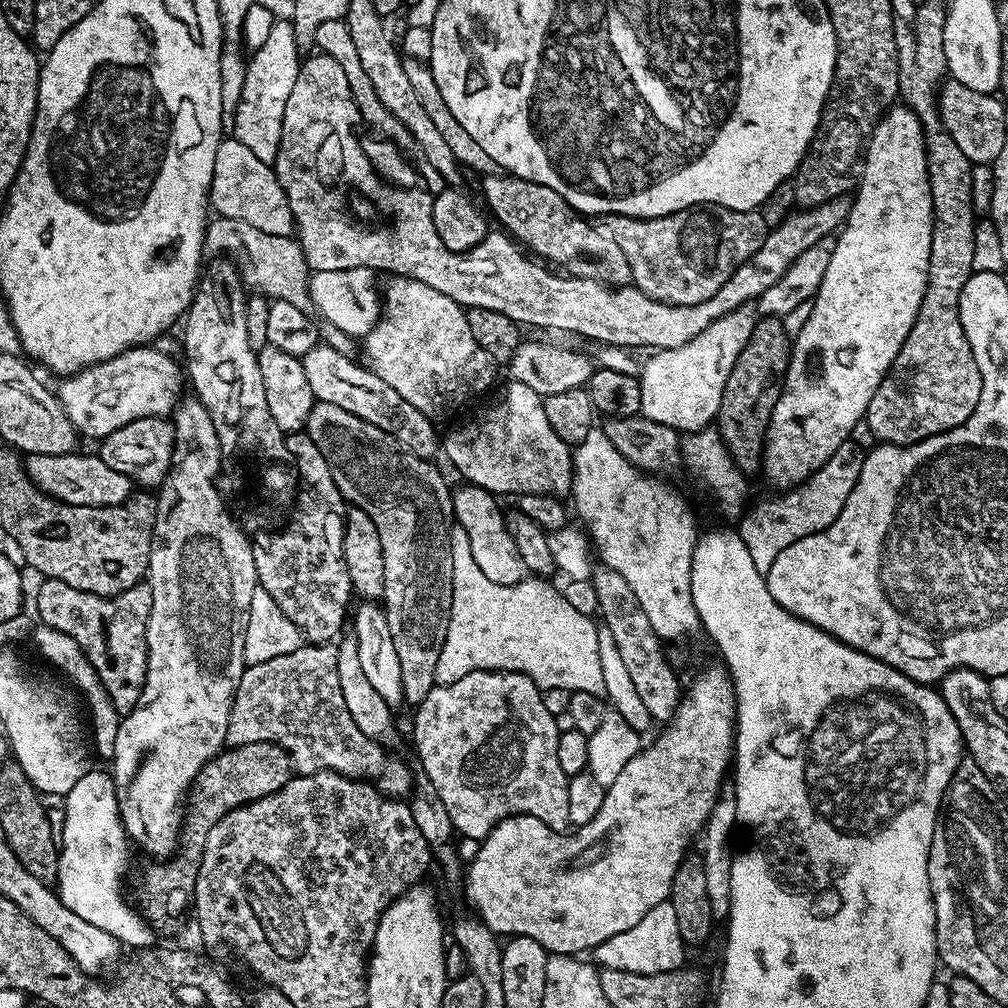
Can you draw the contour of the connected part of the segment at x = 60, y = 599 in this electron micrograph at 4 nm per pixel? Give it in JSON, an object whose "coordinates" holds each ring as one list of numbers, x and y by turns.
{"coordinates":[[44,578,39,582,40,589,36,592,36,612,40,615,39,623,62,630,62,634,70,634,70,638,74,638,74,642,82,646,90,666,94,666,102,686,108,691,108,696,114,702,116,709,133,708,142,694,142,686,146,678,146,662,148,661,146,630,152,605,151,586,146,582,141,582,117,596,99,596,90,594,86,590,74,590,74,586,66,586,66,582,61,580]]}

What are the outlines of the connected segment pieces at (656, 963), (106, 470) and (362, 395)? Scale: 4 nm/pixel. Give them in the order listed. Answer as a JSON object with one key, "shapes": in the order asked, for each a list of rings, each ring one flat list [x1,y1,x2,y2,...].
{"shapes":[[[671,901,654,906,638,926,608,938,592,950,592,956,603,969,625,970,627,973,658,974,681,969,684,965,686,945,678,931]],[[80,450,66,454,31,454,26,460,26,471,41,492,74,506,114,506,124,503,134,492,134,480,128,473,106,466,99,454,83,456]],[[323,342,310,349,302,359,310,390,317,401,334,403,350,414,380,427,400,440,417,458,429,461,433,459,435,452,438,452,437,425,426,414,422,414,422,410,410,406,410,402,406,402,406,398,402,398,398,390,386,386,382,378,372,373,371,367,363,363,355,364,352,356,344,356]]]}

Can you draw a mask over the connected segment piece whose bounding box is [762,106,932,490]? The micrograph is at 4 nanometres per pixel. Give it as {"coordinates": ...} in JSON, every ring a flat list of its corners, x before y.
{"coordinates":[[896,106,880,117,876,128,872,131,871,138,868,139,866,151,863,153,862,168,863,164,864,177,858,180,858,187,851,197,852,209,848,212,848,219,844,221,835,237,830,254,830,266,826,266,826,274,822,278,820,288,816,291,810,318,806,320,806,326,802,326,802,330,791,341,788,371,785,372,782,381,783,391,774,406,774,414,768,427,768,438,764,441,762,476,765,476,776,487,774,488,776,490,791,489,795,482,808,477,808,472,818,470,838,450,838,446,842,446,850,439,854,426,867,417,870,398,874,398,874,390,878,390,894,358,898,358,898,350,902,350,902,342,906,342,906,334,910,334,918,318,918,310,922,306,922,298,928,285,930,242,932,241,932,195,928,181,928,159,924,149,924,127,920,125,918,118,909,108]]}

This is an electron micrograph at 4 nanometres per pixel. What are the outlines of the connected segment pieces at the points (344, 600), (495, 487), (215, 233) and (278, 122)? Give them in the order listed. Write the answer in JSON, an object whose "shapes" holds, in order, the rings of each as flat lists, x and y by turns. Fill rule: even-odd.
{"shapes":[[[304,430,291,433,287,437,287,443,290,454,296,460,298,477,298,491,294,507,290,512,292,521,277,536,270,537,265,548,257,547,255,549,256,578,259,587,264,588,266,594,270,594,270,598,274,598,274,602,278,602,282,614,286,614,286,618,290,618,290,622,294,622,294,626,298,626,301,637,305,641,327,644,335,641,341,635,340,627,344,624,344,611,348,608,348,599,353,599,354,596,350,574,346,570,344,561,346,501,340,495,338,486,334,482,331,466,322,456,322,451,318,450,318,447,308,437,308,433]],[[512,380,509,383,509,388,493,402,489,408,481,410,477,416,472,416,469,420,461,422,457,428,452,428,448,432,448,437,443,437,442,452,448,455,448,460,457,468,458,471,464,475,463,479,470,484,476,484,480,488,485,488,487,492,493,494,501,494,500,492,513,492,516,498,525,496,533,492,534,494,542,494,543,496,558,496,561,498,567,497,572,491,572,457,574,455,573,449,562,438,558,438,558,434,554,434,554,430,550,426,550,422,546,419,546,410,544,409,544,402,541,396,534,394,534,390,530,390,530,386,522,386,522,382]],[[225,216,213,219,205,227,203,238,205,253,212,258,223,254,237,265,240,277,249,289,267,296,269,301,285,300,299,308,309,307,310,269,296,238,266,234,262,230,257,230,255,226,250,226,250,222,231,220]],[[277,19,270,34,266,34,266,42,262,42,262,46,251,55,252,60,250,56,246,64,245,82,237,106,234,138,242,142,254,158,262,158,262,162,272,164,279,149,279,138,282,137,286,98,290,98,290,90,294,90,294,78,298,78,302,63,302,52,296,47,291,23,287,19]]]}

